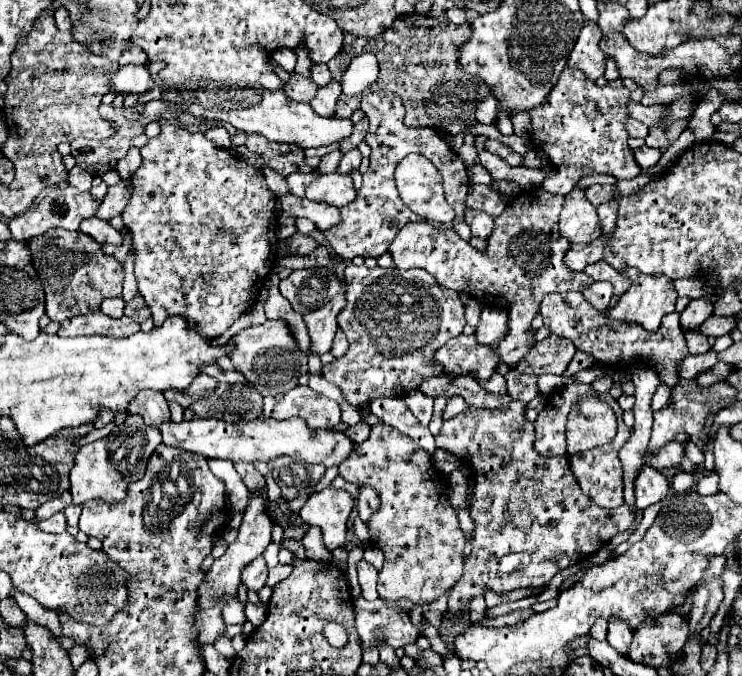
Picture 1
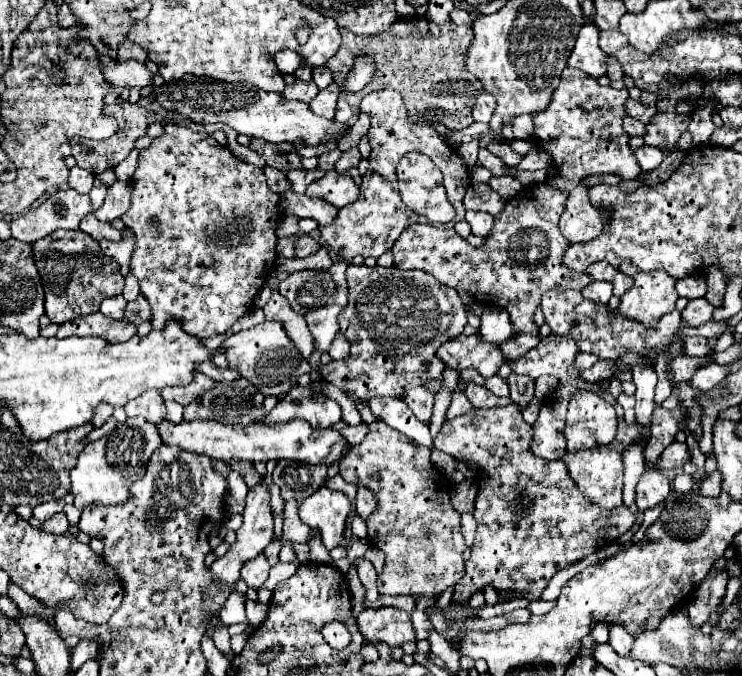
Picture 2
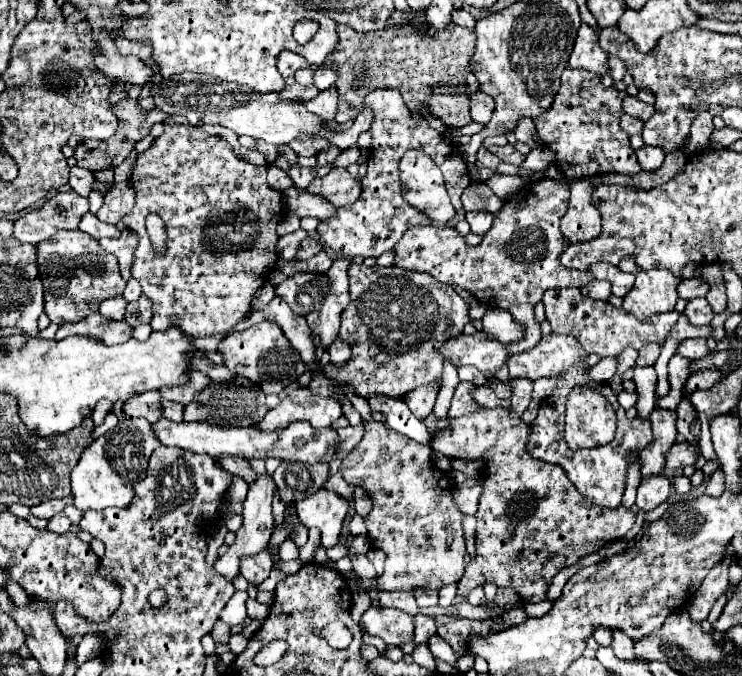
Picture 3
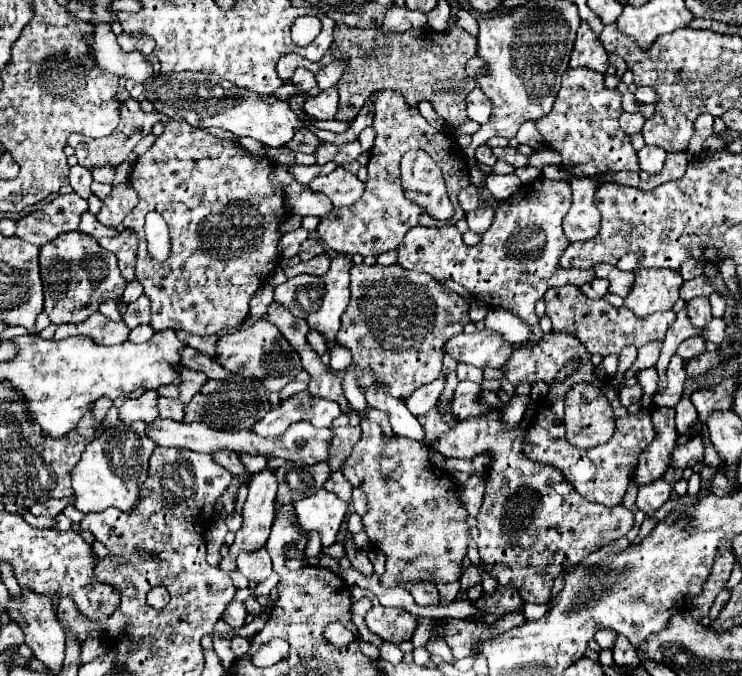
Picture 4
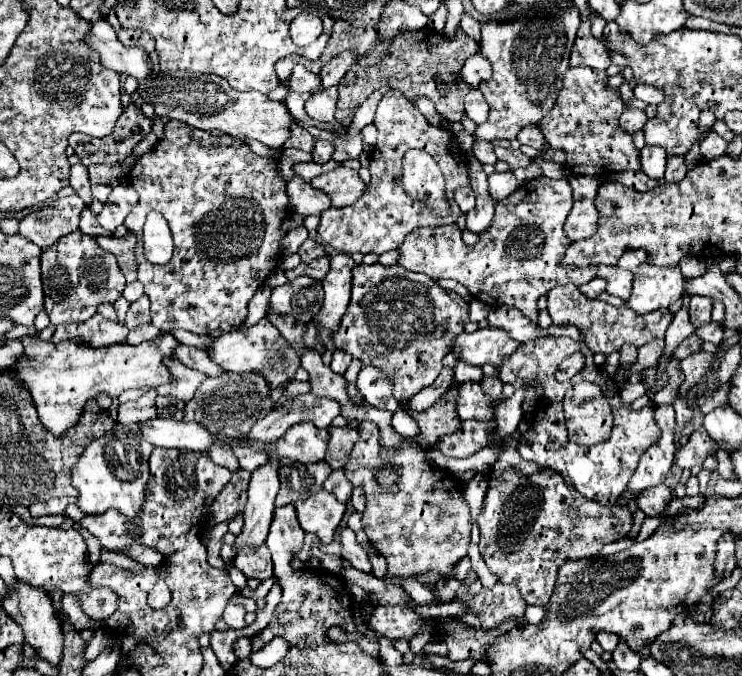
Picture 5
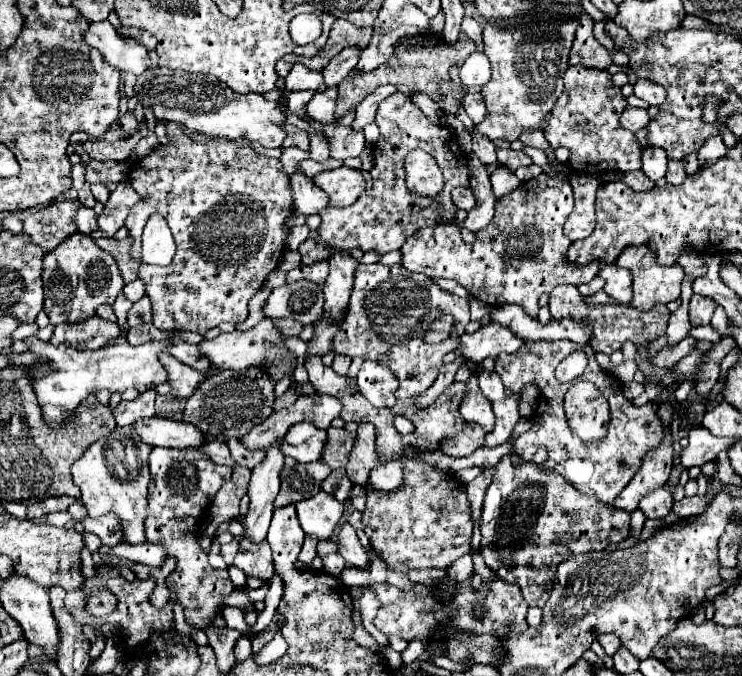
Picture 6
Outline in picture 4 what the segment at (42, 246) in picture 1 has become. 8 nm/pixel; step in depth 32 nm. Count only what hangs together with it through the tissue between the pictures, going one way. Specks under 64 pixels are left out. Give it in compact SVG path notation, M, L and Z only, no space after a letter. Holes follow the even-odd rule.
M66 232L54 244L40 248L40 274L44 284L44 312L52 324L84 322L106 300L122 298L126 280L118 270L116 256L100 248L96 238L84 232Z

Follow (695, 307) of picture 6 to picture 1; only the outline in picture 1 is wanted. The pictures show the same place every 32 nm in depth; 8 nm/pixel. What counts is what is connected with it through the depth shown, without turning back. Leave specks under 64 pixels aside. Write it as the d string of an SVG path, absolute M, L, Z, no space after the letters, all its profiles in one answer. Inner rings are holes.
M698 298L698 300L690 300L690 304L686 306L686 310L680 314L680 326L684 330L690 328L698 328L706 318L710 318L712 314L712 302L708 302L706 298Z

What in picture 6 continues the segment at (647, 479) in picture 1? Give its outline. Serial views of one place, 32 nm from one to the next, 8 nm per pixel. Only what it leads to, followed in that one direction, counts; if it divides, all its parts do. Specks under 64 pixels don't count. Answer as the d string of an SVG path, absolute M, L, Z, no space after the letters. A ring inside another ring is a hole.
M666 486L652 492L652 496L644 496L644 500L640 500L640 510L650 520L662 520L672 512L672 504L672 490Z

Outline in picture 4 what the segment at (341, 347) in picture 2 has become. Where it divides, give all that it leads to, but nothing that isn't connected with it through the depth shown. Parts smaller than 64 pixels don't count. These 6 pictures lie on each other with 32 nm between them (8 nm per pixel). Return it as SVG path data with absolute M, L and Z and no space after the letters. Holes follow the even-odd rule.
M334 346L334 350L330 350L330 354L332 354L330 368L332 368L332 370L336 370L336 372L344 372L344 370L352 364L352 356L350 356L350 352L348 352L348 350L344 350L344 348Z

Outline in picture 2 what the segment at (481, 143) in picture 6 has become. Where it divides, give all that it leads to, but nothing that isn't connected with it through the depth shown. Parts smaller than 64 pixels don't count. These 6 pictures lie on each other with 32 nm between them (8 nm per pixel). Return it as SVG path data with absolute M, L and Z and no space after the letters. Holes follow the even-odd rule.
M480 148L478 164L480 164L480 166L484 166L484 168L490 168L494 176L504 176L504 174L506 174L506 172L504 172L504 168L502 168L502 166L504 166L504 162L502 162L498 156L494 156L492 152L488 152L486 148Z

